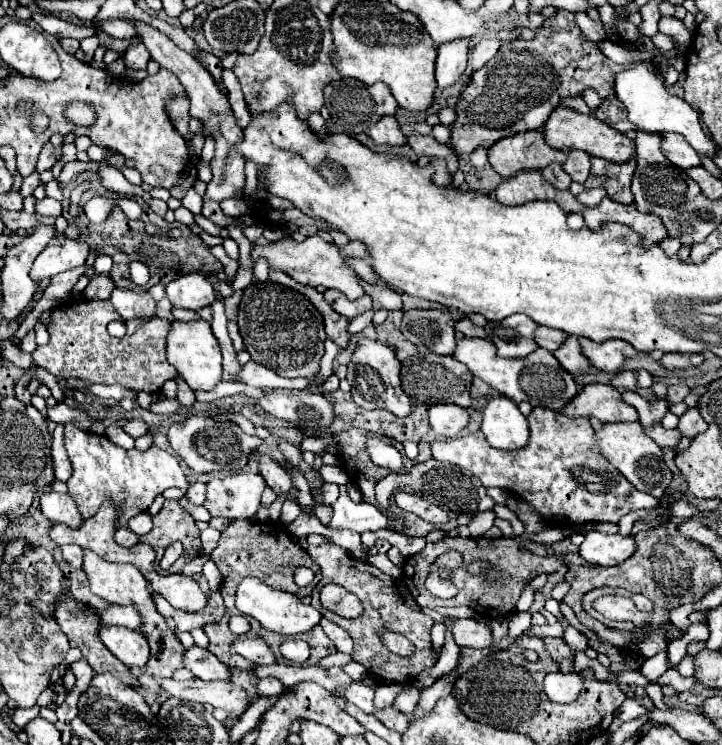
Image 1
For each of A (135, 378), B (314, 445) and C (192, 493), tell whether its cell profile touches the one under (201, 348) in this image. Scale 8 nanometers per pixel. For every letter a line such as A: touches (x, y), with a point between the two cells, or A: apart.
A: touches (166, 353)
B: apart
C: apart

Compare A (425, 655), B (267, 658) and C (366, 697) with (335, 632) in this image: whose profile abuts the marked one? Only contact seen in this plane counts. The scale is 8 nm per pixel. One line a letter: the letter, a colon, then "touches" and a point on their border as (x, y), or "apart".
A: touches (345, 630)
B: apart
C: apart

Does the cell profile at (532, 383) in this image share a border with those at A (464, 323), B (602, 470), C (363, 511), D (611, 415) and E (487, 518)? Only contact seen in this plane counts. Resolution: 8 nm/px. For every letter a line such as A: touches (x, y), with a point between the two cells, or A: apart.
A: touches (475, 337)
B: touches (547, 407)
C: apart
D: touches (571, 399)
E: apart

